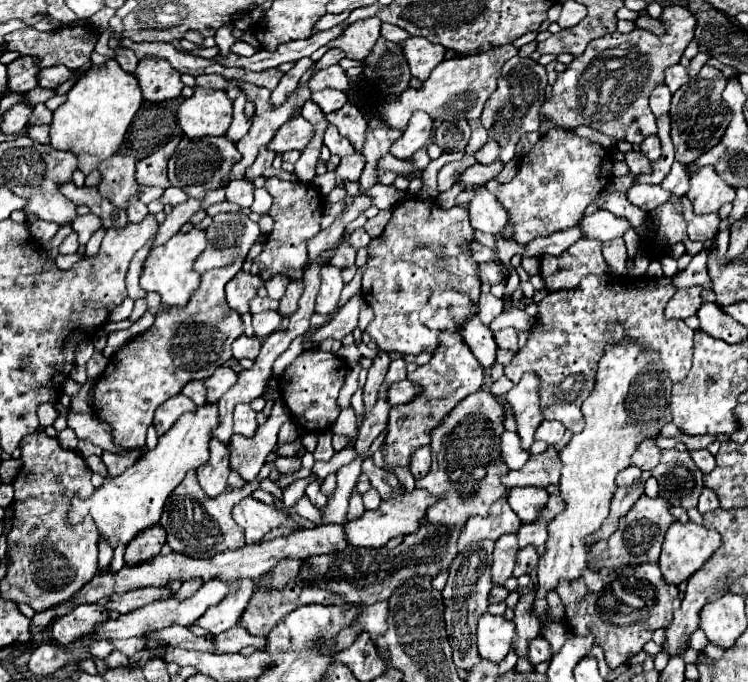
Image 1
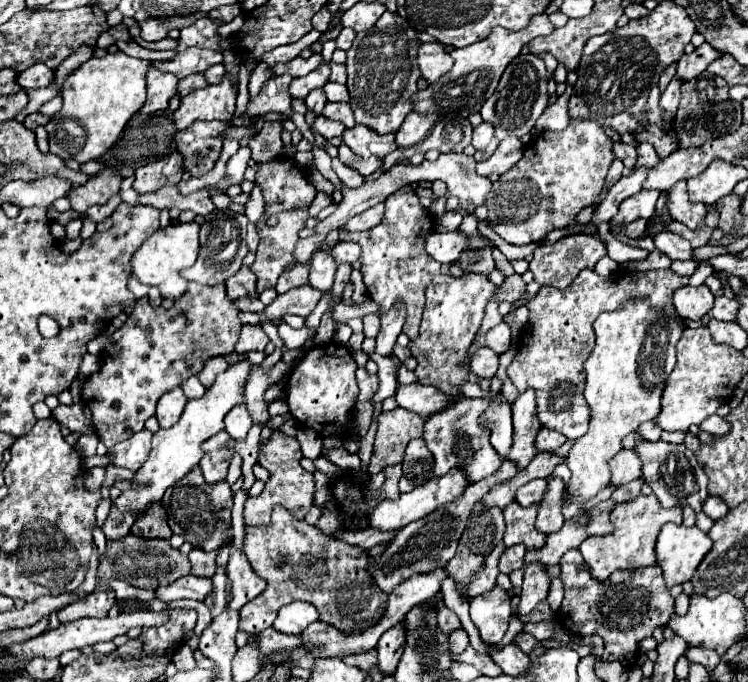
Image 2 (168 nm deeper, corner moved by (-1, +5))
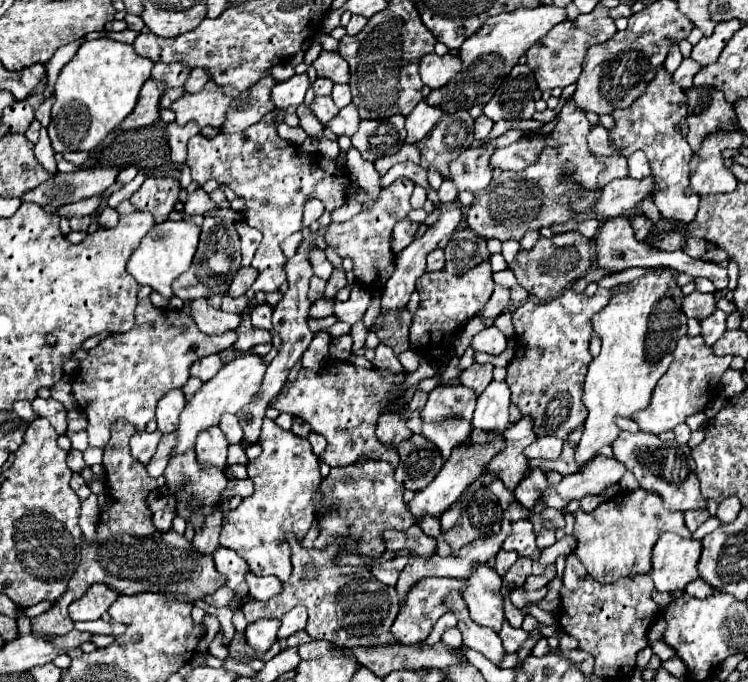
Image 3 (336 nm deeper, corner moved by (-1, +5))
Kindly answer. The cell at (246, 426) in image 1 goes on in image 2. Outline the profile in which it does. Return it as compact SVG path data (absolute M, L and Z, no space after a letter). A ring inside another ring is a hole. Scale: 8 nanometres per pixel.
M245 404L233 406L233 410L225 416L225 432L233 438L233 440L241 440L247 436L249 428L253 426L249 410Z

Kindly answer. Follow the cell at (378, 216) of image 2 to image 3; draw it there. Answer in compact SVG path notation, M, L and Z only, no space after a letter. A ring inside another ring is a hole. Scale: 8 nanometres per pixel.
M351 146L351 150L347 152L347 168L349 168L349 178L357 184L357 186L363 186L367 196L369 196L369 202L363 206L365 210L371 208L375 204L375 198L377 194L381 192L379 188L379 180L381 176L377 174L375 166L367 160L361 158L361 154Z

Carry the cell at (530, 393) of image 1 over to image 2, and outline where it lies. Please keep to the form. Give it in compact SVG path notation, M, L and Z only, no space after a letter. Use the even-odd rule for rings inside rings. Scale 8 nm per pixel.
M535 390L521 392L515 402L511 404L513 410L513 448L507 456L507 460L515 462L517 466L525 468L531 458L539 452L535 446L535 436L541 428L541 422L537 418L537 406L535 406Z

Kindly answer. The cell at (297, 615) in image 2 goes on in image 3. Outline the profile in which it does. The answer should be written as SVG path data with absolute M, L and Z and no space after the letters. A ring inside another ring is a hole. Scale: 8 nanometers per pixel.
M295 606L281 618L281 628L277 632L277 638L289 638L297 630L303 630L305 622L307 622L307 610L303 606Z

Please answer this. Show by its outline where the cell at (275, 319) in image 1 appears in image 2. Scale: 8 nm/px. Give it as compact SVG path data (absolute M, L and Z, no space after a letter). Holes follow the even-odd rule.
M299 286L289 290L283 296L277 296L265 310L263 310L263 318L267 322L281 322L285 314L297 314L307 318L313 308L317 306L321 298L321 292L311 288L311 286Z

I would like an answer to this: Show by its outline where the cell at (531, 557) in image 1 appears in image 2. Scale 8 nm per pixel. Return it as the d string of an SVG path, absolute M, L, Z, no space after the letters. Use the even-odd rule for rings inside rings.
M511 546L511 548L507 548L507 550L503 552L503 556L501 556L499 570L501 570L503 574L511 574L513 570L523 568L523 566L525 566L525 562L523 562L525 552L527 552L525 546Z

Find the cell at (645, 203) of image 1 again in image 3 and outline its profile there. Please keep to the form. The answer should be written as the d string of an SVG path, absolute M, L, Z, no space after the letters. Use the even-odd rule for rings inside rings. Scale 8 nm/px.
M619 216L619 218L611 218L611 220L605 220L601 230L597 232L595 236L595 244L597 244L597 266L605 272L611 272L611 274L617 274L617 272L623 272L627 268L633 268L633 266L639 266L639 268L657 268L657 266L667 266L667 268L673 268L677 272L685 272L693 278L697 276L703 276L703 278L709 278L717 290L727 290L727 284L729 284L729 278L727 278L727 270L717 266L717 264L711 264L711 262L701 262L701 260L693 260L689 258L683 250L675 250L675 252L659 252L659 250L647 245L644 242L637 242L635 240L635 234L633 234L633 228L629 224L629 218L625 216Z

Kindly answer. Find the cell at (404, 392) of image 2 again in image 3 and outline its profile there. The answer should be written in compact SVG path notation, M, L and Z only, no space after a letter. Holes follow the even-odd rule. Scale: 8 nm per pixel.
M461 384L437 386L421 410L427 422L443 422L447 418L471 418L475 410L475 392Z

